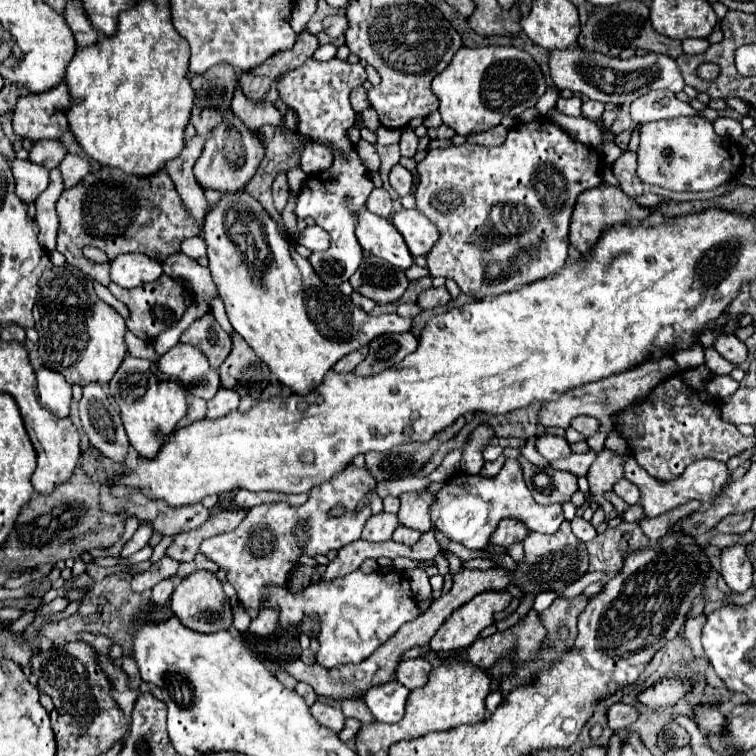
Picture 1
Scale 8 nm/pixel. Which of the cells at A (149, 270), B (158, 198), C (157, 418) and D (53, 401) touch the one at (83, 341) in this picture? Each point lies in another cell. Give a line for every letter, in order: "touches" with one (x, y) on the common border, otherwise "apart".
A: apart
B: touches (79, 269)
C: touches (115, 371)
D: touches (58, 372)

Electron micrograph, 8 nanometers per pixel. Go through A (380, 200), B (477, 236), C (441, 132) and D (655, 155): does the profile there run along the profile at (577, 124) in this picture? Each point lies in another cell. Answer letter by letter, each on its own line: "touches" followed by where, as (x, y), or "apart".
A: apart
B: touches (569, 134)
C: apart
D: apart

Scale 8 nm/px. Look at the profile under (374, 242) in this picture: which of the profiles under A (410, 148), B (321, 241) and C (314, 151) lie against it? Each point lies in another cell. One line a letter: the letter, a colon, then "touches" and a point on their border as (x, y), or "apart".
A: apart
B: apart
C: apart

